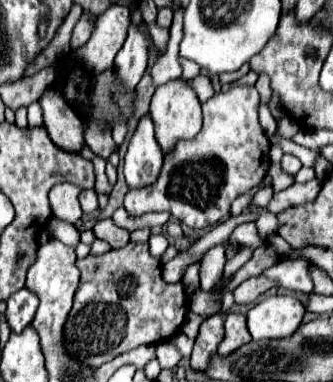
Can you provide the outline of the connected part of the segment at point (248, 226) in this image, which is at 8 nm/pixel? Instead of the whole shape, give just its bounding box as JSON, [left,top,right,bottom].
[227,222,261,247]

